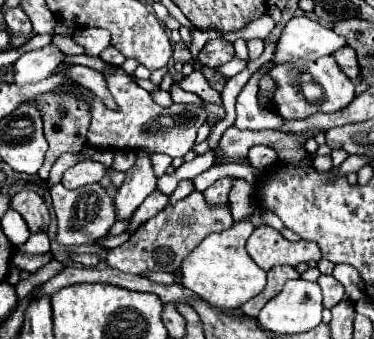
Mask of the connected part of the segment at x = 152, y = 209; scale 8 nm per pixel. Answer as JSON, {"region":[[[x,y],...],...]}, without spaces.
{"region":[[[155,189],[155,191],[139,205],[139,209],[133,213],[133,219],[131,219],[129,225],[127,225],[127,233],[133,233],[141,223],[145,223],[147,219],[155,217],[167,203],[169,203],[169,195],[165,195],[165,193],[161,193],[159,189]]]}

